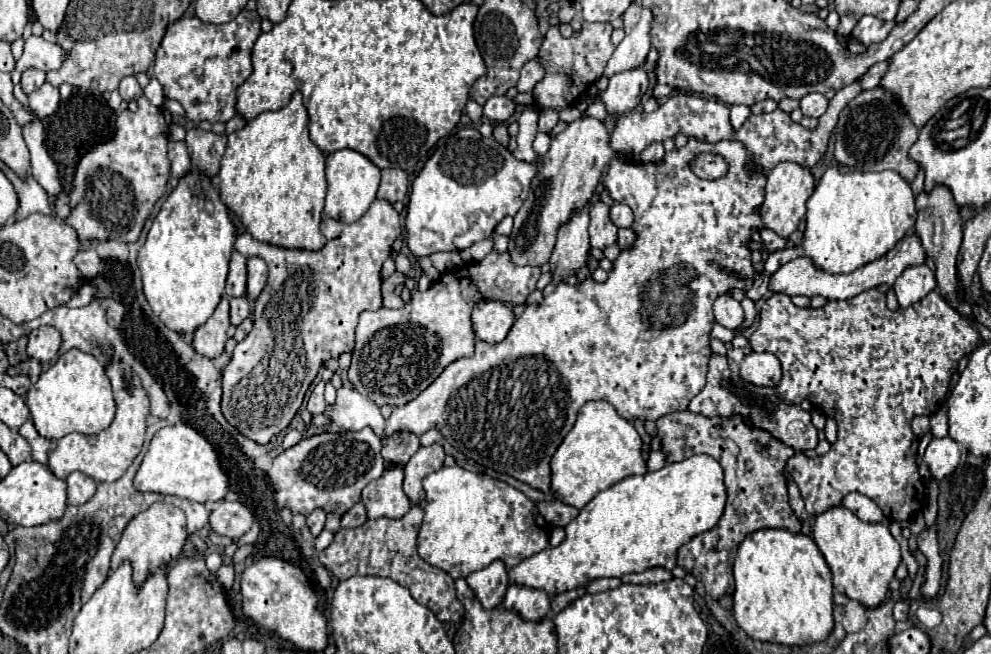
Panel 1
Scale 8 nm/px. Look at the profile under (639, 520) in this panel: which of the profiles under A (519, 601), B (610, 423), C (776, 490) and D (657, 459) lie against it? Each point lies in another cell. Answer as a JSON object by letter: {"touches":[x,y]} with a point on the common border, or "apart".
{"A":{"touches":[532,587]},"B":{"touches":[612,485]},"C":{"touches":[725,503]},"D":{"touches":[658,468]}}

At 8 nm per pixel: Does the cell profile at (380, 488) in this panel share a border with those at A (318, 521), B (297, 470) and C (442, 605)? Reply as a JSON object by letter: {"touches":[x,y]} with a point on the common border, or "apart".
{"A":"apart","B":{"touches":[371,481]},"C":{"touches":[392,518]}}

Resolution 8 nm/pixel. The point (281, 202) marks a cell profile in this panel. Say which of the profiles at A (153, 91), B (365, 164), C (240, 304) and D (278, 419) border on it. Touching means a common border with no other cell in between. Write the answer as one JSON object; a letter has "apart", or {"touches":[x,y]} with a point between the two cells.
{"A":"apart","B":{"touches":[326,185]},"C":"apart","D":{"touches":[291,247]}}

